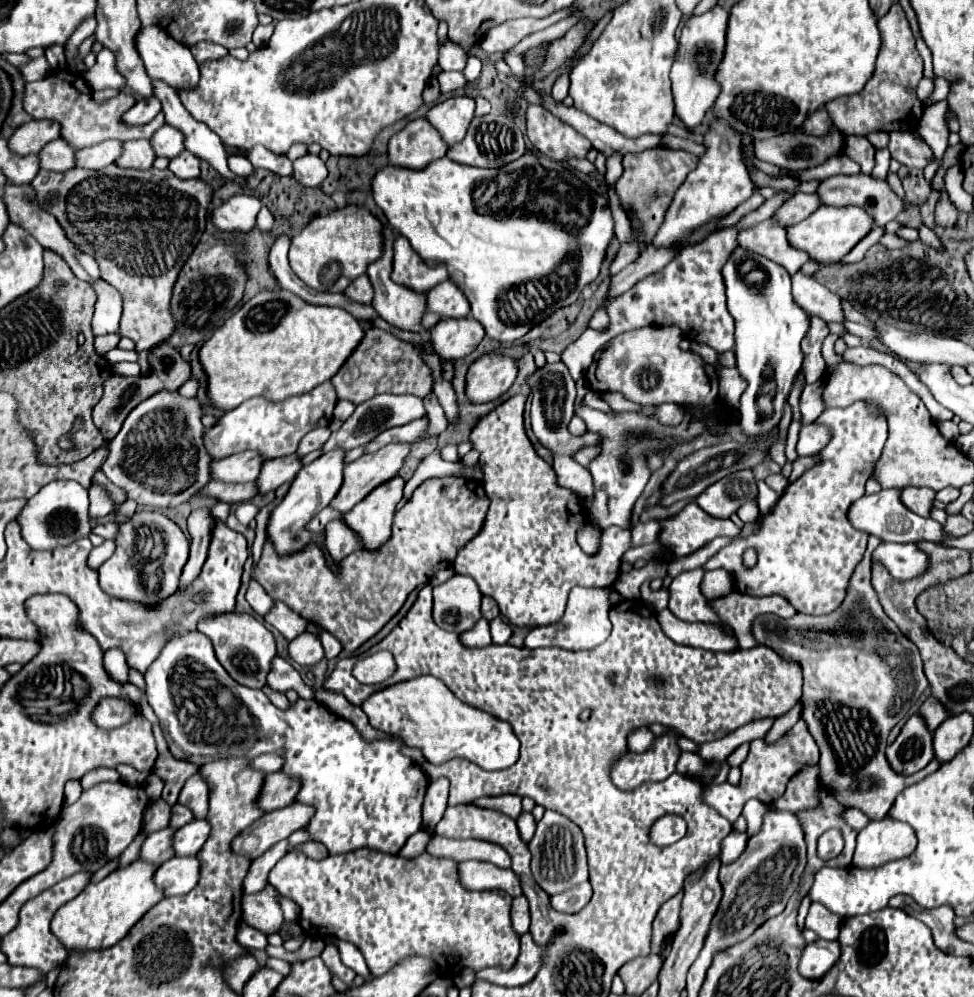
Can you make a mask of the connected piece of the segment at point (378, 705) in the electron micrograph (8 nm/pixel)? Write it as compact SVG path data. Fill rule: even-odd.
M416 676L378 690L362 702L362 710L374 728L402 736L408 744L422 748L432 764L446 764L454 756L466 756L484 770L502 770L518 760L520 740L514 730L506 722L458 700L434 676Z

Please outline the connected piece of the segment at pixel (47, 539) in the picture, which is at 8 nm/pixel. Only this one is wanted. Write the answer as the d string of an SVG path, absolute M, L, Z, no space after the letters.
M56 480L40 488L38 494L26 500L16 522L22 528L22 538L34 550L54 550L68 546L80 538L90 536L90 516L88 516L88 490L74 480Z

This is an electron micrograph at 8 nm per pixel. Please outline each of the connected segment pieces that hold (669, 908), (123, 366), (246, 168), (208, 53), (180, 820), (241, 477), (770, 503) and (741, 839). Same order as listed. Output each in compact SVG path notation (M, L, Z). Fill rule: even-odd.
M678 892L668 902L664 902L662 908L658 910L652 924L652 952L654 954L660 952L660 946L664 946L664 940L670 938L678 928L680 902L682 902L682 892Z
M118 362L112 368L114 368L114 372L124 374L124 376L138 376L140 374L140 366L136 362Z
M228 156L228 168L238 174L238 176L252 176L254 174L254 166L248 162L246 156Z
M202 42L202 44L194 44L190 46L192 56L196 58L198 64L202 62L212 62L212 60L220 60L224 56L228 56L228 50L220 44L210 44L210 42Z
M174 804L174 806L172 806L172 818L170 818L168 826L174 828L174 830L178 830L180 826L184 826L184 824L188 824L188 822L192 822L192 820L194 820L194 816L190 816L190 810L186 810L186 808L180 806L180 804Z
M246 450L246 452L232 454L222 460L212 460L210 462L210 476L212 476L212 480L220 480L226 484L254 482L260 472L262 462L264 460L258 456L258 452Z
M758 484L758 506L760 506L762 514L768 514L774 508L776 500L778 500L776 492L772 492L766 484Z
M730 832L720 846L720 864L730 864L734 862L746 848L748 834L746 832Z

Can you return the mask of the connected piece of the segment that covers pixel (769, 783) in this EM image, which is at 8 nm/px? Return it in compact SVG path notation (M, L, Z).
M798 720L784 736L780 736L772 744L768 744L764 738L752 740L750 754L744 760L744 764L740 766L742 768L740 782L736 786L732 786L730 782L712 784L710 792L706 792L706 802L710 806L714 806L726 820L736 822L748 800L756 798L764 804L774 804L786 792L790 778L796 776L806 766L816 766L818 758L820 758L820 750L818 750L818 744L814 742L814 738L810 736L808 724L804 720Z

